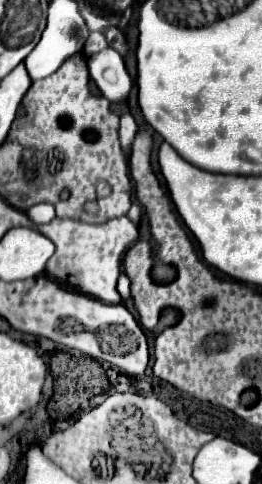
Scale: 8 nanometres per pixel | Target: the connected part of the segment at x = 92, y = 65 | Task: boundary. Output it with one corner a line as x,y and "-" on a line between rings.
107,47
107,49
91,55
87,59
87,65
91,71
91,79
95,81
95,85
103,93
103,97
117,103
129,95
131,77
125,69
125,61
121,59
121,55
115,49

